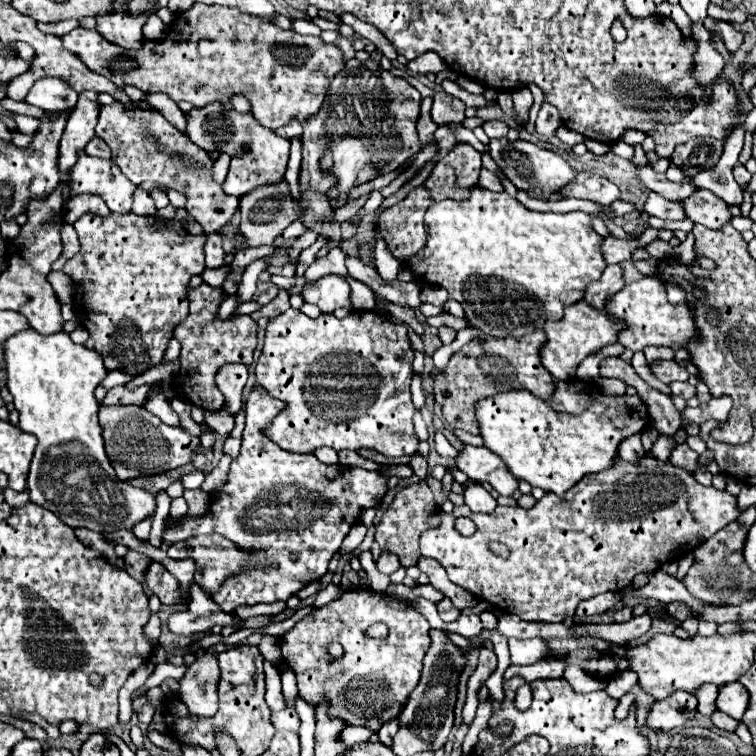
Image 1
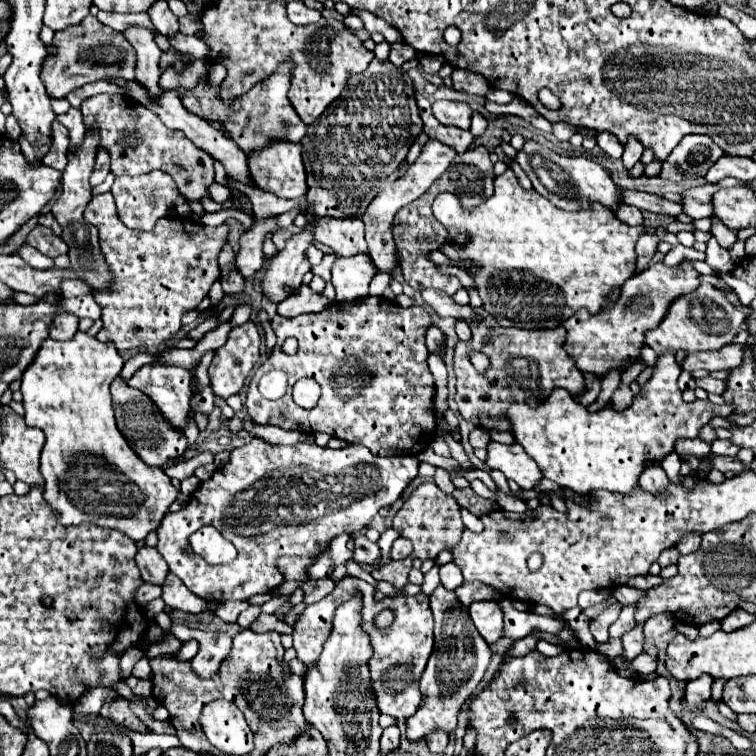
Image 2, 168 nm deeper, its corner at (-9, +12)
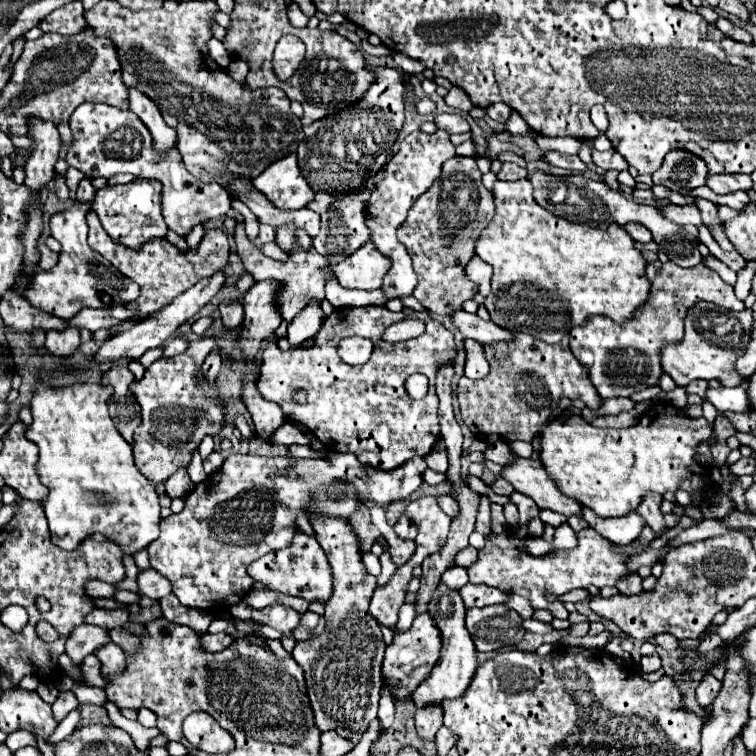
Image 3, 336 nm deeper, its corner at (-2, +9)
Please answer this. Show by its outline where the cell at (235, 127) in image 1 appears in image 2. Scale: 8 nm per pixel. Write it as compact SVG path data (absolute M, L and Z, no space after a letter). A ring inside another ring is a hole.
M274 142L260 152L252 152L248 156L250 162L250 176L256 186L264 192L272 192L278 198L300 198L306 196L306 172L302 164L302 146L292 142Z

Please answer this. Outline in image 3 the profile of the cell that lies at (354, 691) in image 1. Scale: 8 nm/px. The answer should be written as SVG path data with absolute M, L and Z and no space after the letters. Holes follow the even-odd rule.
M427 613L417 615L411 629L399 631L397 627L393 627L391 631L393 631L393 641L385 649L383 667L381 667L383 685L391 691L393 699L407 701L411 697L411 693L417 689L417 685L421 683L421 679L425 679L429 675L429 671L433 669L433 663L437 663L437 651L441 649L441 637L439 637L439 631L437 631L433 619L429 619Z

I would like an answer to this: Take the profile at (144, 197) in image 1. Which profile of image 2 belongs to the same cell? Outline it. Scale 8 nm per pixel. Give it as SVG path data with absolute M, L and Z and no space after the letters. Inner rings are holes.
M152 170L152 172L142 174L142 176L122 175L116 177L110 192L112 192L114 200L116 200L118 218L122 220L122 212L124 212L130 220L136 222L136 224L126 224L132 230L142 230L142 232L152 230L156 226L154 222L164 218L164 216L168 216L172 206L176 208L177 214L180 217L188 217L191 213L189 205L180 196L172 176L168 176L166 172L160 172L160 170Z

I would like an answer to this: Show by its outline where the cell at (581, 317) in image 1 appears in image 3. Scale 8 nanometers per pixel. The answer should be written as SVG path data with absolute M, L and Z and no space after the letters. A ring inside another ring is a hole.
M673 261L661 263L649 263L647 265L647 277L651 281L651 289L649 289L649 297L647 301L635 309L633 317L621 325L615 325L611 319L605 317L589 317L585 325L581 327L573 327L569 333L569 347L573 351L573 355L577 357L577 361L589 371L589 379L593 383L593 387L597 389L597 393L605 399L605 397L629 397L635 391L641 391L643 387L649 385L657 385L657 379L663 375L661 371L661 363L659 363L659 351L661 351L661 343L667 341L677 341L683 335L683 317L685 311L695 305L699 299L711 301L719 307L731 309L731 311L743 311L745 305L735 297L733 287L727 285L715 271L711 271L705 265L695 265L689 269L683 269L679 265L675 265Z

